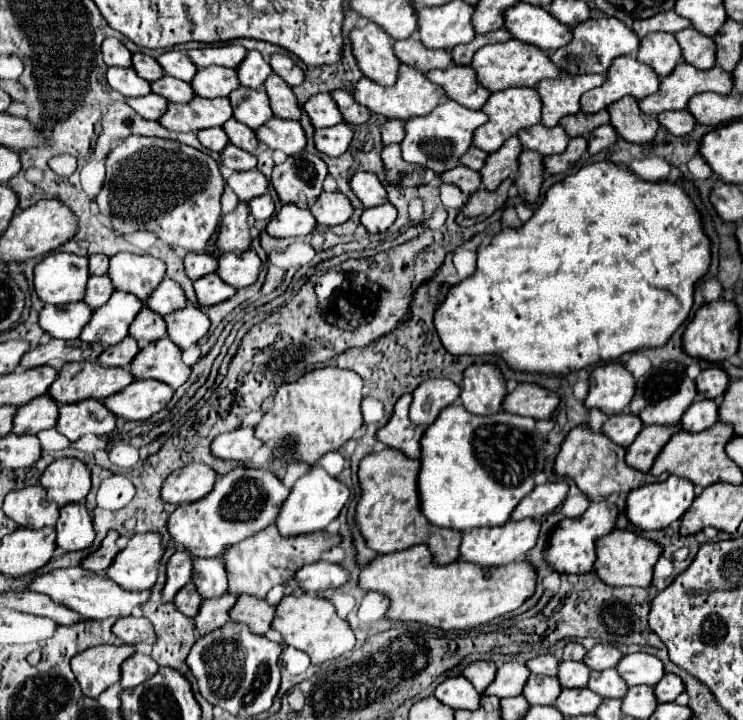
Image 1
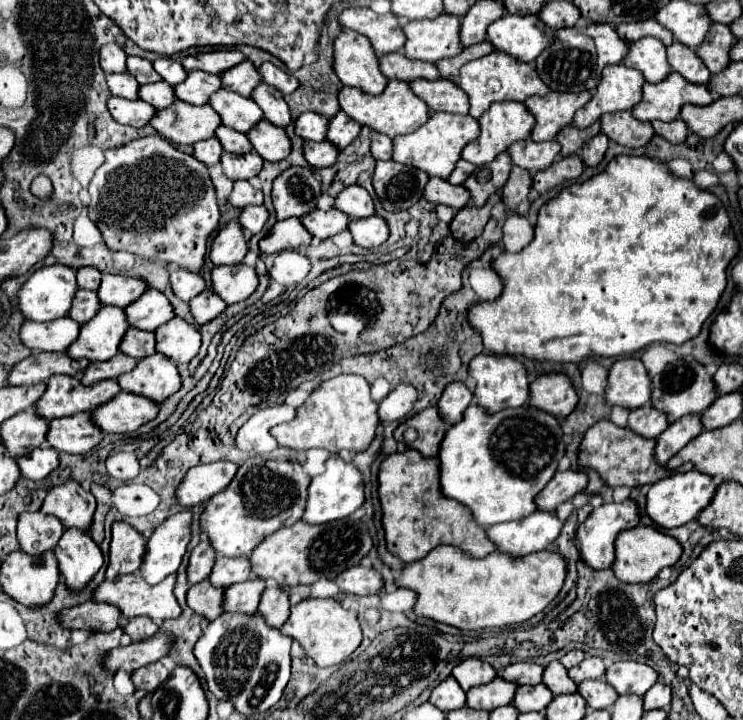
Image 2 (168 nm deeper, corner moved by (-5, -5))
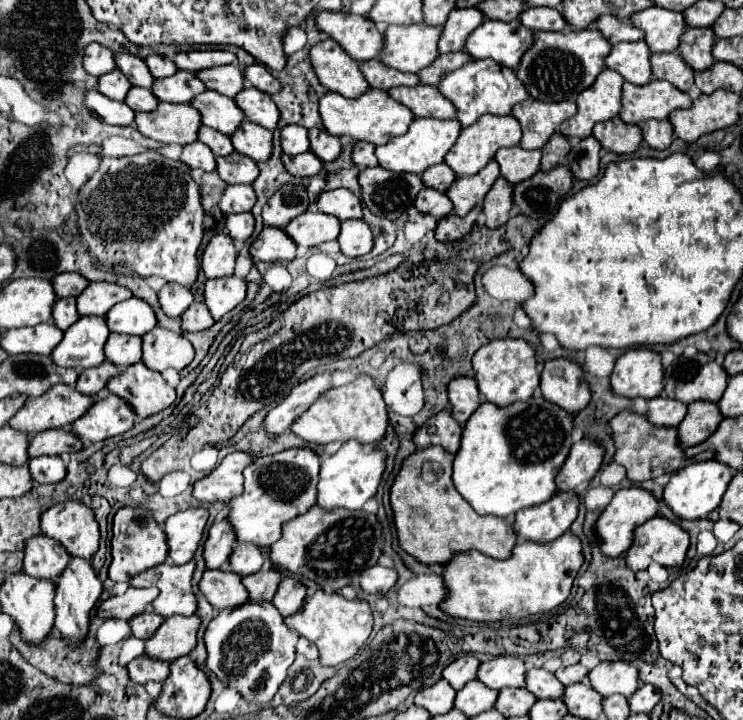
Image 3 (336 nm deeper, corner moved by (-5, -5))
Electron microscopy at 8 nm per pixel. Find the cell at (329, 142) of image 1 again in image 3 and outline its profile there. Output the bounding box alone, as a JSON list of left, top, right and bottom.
[282,152,324,176]

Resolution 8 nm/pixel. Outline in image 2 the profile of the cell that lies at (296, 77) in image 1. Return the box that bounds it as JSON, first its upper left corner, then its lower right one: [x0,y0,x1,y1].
[258,62,298,94]

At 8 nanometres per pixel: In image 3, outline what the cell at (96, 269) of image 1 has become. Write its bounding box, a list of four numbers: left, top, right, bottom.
[52,272,90,298]

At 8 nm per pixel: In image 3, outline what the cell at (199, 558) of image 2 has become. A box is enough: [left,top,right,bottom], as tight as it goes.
[204,520,232,570]

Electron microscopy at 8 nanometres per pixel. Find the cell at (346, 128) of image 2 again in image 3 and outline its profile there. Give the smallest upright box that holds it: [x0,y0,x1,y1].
[310,128,342,162]

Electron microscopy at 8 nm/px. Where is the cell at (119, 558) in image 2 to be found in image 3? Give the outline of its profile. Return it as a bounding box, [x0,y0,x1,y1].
[108,508,166,582]

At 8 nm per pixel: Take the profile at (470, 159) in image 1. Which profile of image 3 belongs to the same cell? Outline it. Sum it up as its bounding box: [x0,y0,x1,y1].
[422,164,458,192]

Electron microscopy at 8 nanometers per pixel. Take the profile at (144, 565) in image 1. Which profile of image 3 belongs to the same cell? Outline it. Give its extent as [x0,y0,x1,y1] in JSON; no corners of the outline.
[164,508,208,564]

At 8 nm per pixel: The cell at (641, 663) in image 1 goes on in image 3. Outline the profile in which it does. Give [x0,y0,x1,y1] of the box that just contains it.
[588,660,640,696]

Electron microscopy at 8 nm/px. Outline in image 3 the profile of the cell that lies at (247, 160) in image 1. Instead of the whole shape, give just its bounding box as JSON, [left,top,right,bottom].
[216,156,260,184]

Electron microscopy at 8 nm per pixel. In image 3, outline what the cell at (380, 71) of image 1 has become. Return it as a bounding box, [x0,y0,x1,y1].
[310,38,370,98]

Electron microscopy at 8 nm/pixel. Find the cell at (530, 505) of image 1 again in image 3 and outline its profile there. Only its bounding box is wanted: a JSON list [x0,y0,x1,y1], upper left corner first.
[556,440,604,492]

